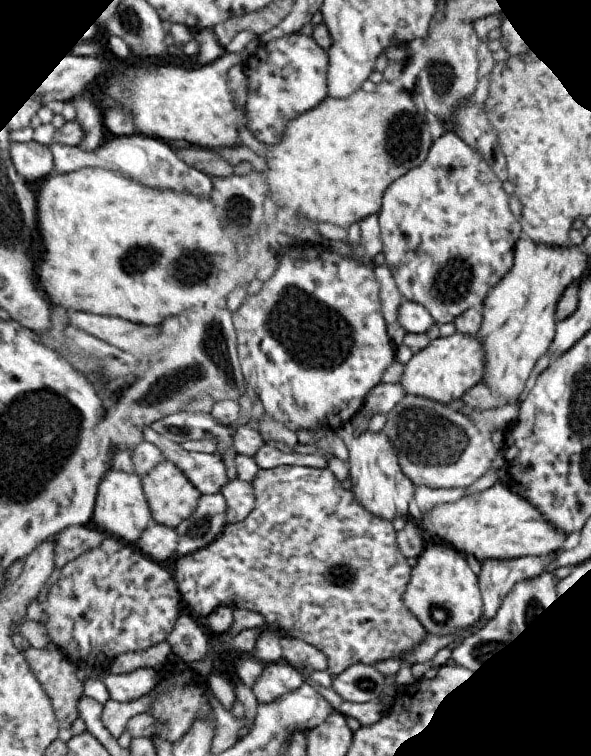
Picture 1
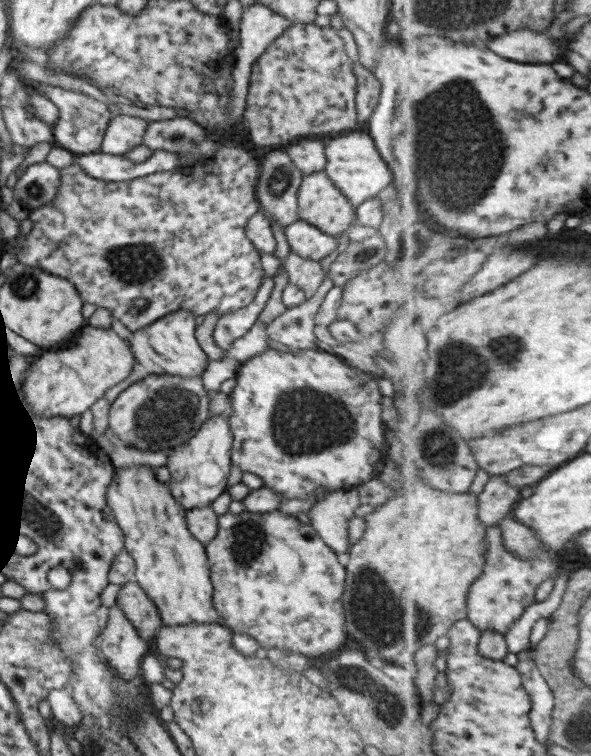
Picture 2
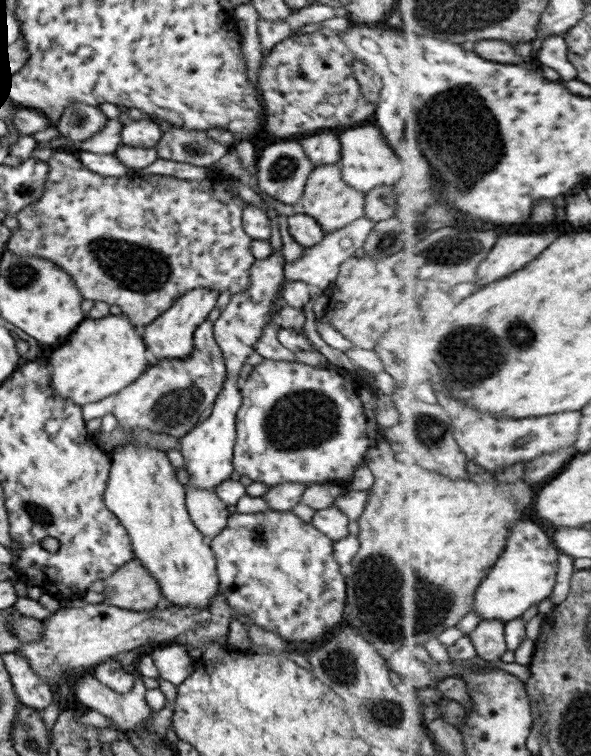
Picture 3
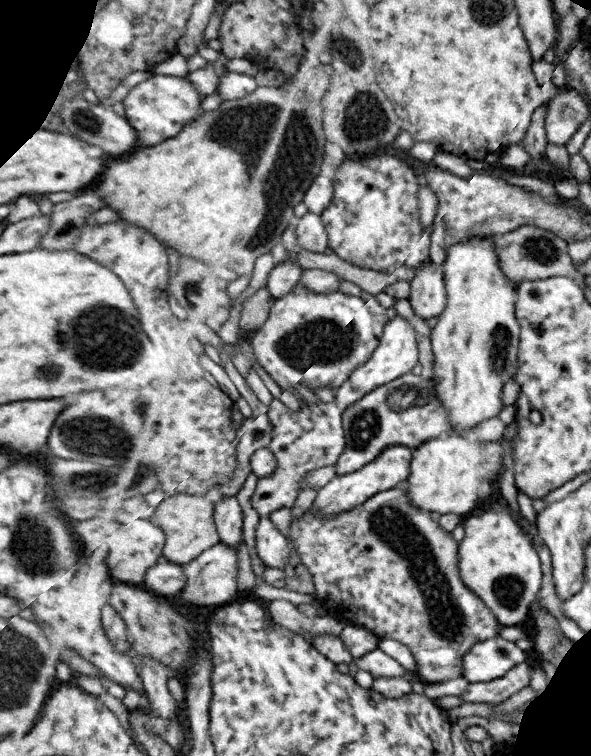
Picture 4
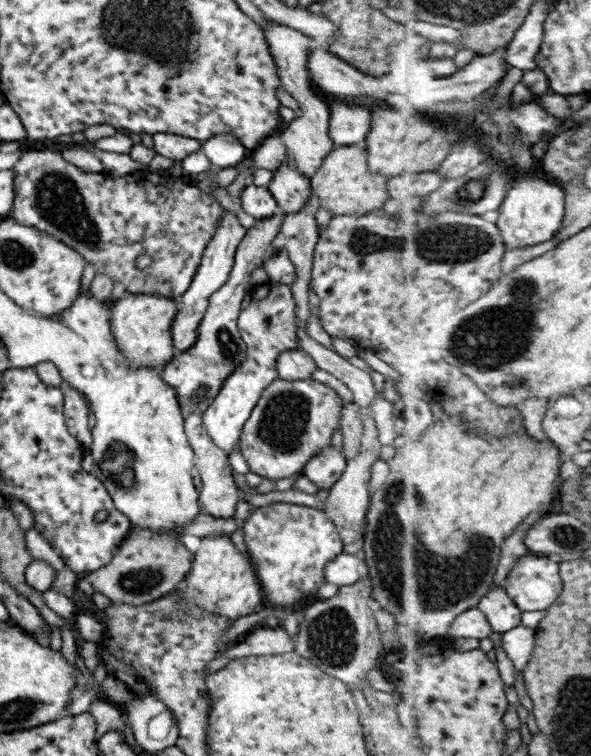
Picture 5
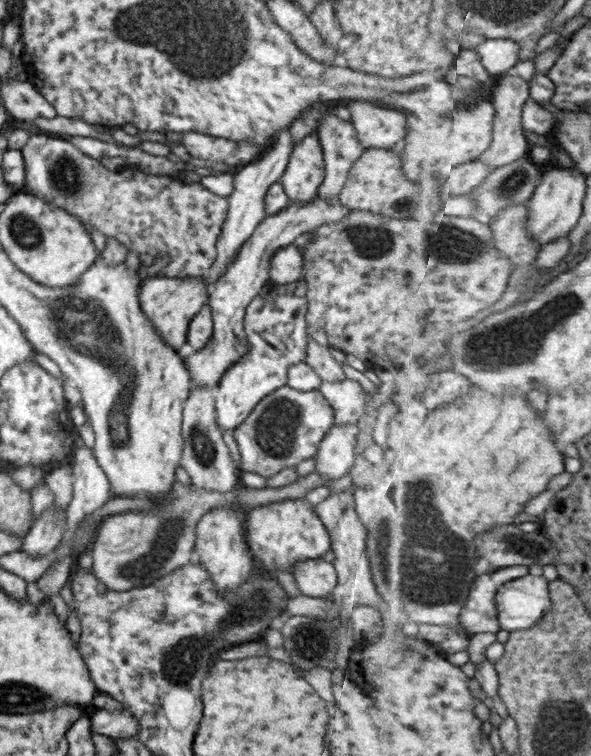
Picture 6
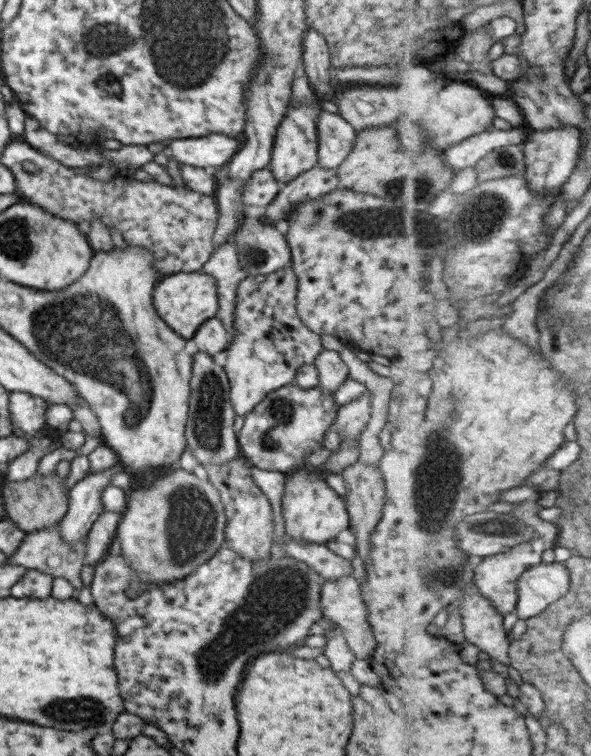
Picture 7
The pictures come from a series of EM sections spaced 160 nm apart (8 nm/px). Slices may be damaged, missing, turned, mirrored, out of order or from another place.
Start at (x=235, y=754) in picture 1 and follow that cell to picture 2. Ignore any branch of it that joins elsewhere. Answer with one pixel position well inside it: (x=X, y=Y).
(x=80, y=122)

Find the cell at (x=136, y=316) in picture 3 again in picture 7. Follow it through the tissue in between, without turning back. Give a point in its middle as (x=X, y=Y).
(x=177, y=224)

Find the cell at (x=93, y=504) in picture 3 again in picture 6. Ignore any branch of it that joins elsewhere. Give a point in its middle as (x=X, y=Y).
(x=30, y=417)

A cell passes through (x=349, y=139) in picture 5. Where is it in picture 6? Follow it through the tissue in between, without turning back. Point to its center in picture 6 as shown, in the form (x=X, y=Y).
(x=376, y=127)

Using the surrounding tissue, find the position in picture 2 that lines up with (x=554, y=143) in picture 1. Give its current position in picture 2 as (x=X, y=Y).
(x=252, y=725)

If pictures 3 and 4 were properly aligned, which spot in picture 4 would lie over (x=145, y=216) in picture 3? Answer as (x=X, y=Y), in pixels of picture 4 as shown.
(x=373, y=582)

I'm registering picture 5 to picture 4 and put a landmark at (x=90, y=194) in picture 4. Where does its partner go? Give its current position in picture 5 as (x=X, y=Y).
(x=555, y=470)

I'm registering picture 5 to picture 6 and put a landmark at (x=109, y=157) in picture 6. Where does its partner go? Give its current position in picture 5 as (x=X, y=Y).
(x=92, y=167)

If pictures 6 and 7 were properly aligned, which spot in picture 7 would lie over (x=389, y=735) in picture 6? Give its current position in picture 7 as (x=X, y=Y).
(x=417, y=732)

